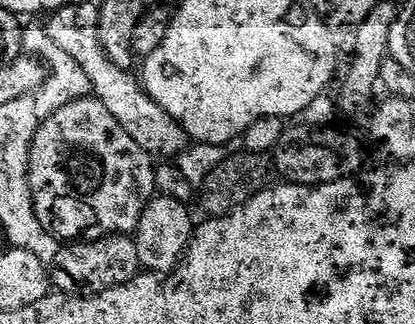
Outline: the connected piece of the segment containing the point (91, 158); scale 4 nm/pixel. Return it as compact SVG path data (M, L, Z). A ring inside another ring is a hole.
M94 96L70 100L66 104L62 104L62 108L50 112L50 116L41 120L40 126L32 137L30 152L28 153L28 187L32 193L32 207L36 213L36 219L42 224L42 228L46 228L60 240L79 239L85 232L95 231L92 230L95 226L98 228L97 231L100 232L131 235L138 224L138 216L142 216L142 208L154 197L154 191L156 190L154 184L155 171L153 155L146 153L138 144L138 140L134 140L130 136L130 132L126 132L126 128L122 128L122 124L118 124L118 120L114 120L114 116L106 108L106 104L102 104L102 100L98 100Z

